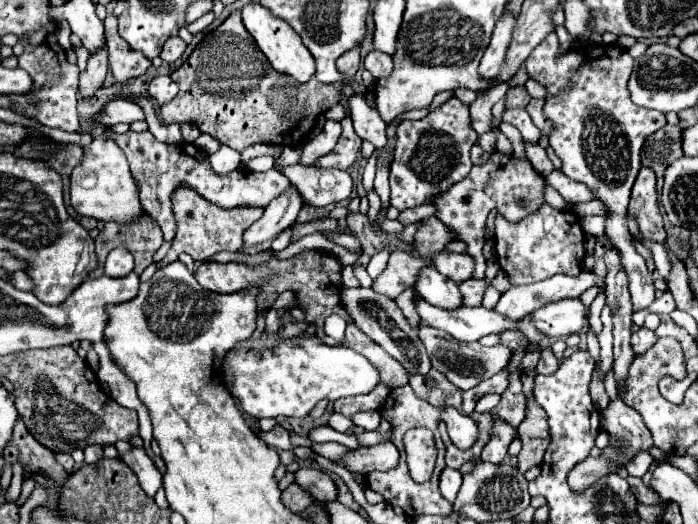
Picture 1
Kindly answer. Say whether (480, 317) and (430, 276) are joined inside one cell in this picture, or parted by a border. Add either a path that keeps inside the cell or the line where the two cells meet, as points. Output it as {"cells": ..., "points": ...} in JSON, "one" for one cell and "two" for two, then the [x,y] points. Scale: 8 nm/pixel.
{"cells":"two","points":[[421,299],[426,300],[433,307],[443,308],[445,311],[456,311],[463,306]]}

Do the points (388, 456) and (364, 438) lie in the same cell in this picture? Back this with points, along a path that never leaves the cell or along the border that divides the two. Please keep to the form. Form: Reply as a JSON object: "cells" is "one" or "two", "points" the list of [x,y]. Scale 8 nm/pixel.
{"cells":"two","points":[[359,446],[374,446],[374,444],[382,444],[382,442],[391,441]]}

